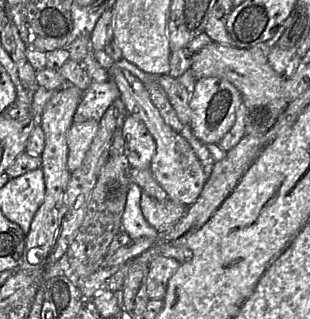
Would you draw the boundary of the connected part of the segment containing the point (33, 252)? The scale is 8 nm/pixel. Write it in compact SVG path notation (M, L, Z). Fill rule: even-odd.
M75 85L57 91L47 102L40 117L40 126L45 134L45 146L41 153L41 169L45 182L45 197L36 211L25 236L25 246L16 270L26 272L44 271L45 261L49 256L60 232L61 222L65 213L65 192L71 172L67 167L68 145L67 134L81 101L84 90Z

